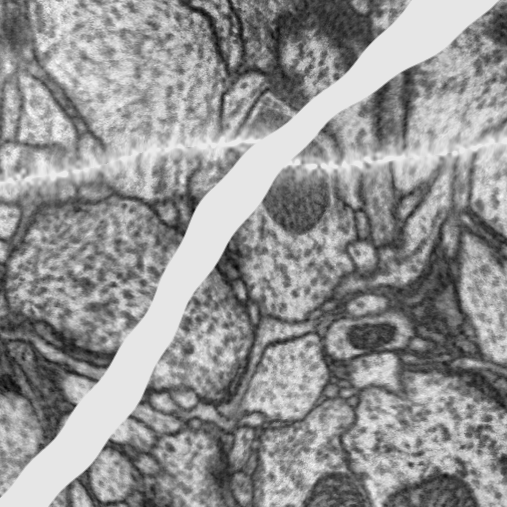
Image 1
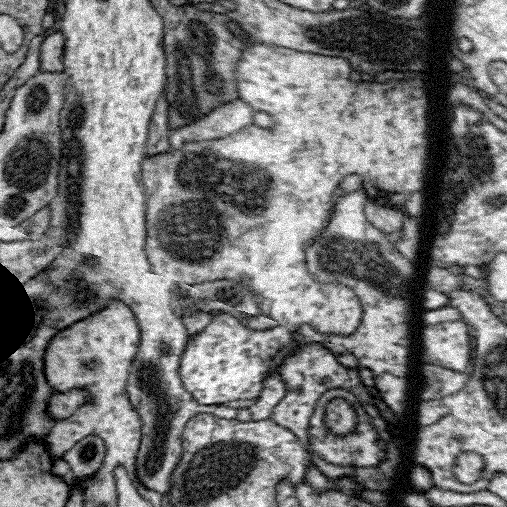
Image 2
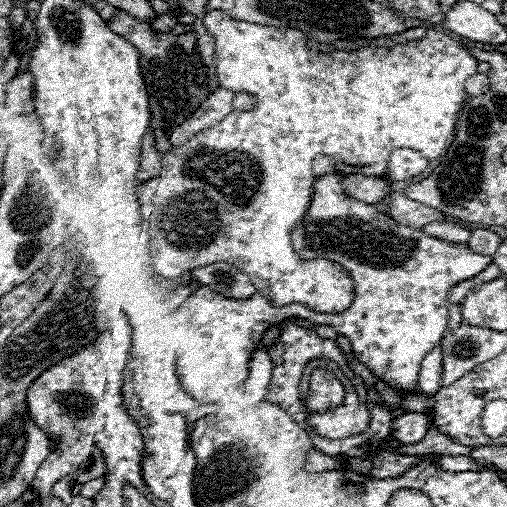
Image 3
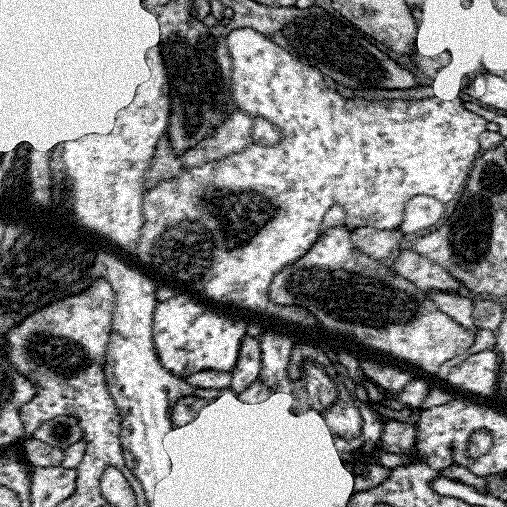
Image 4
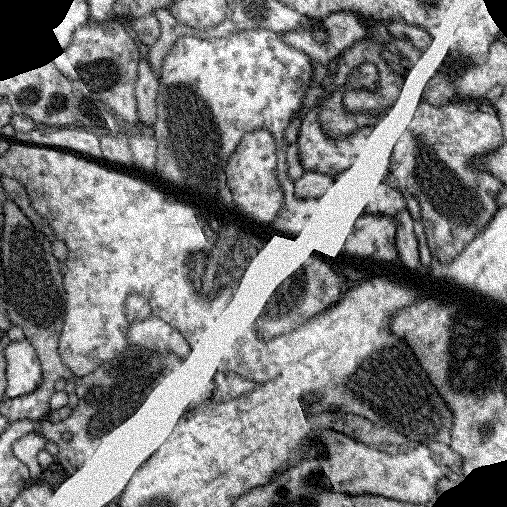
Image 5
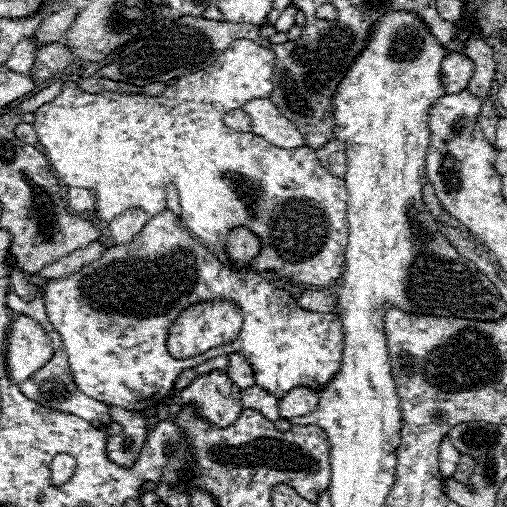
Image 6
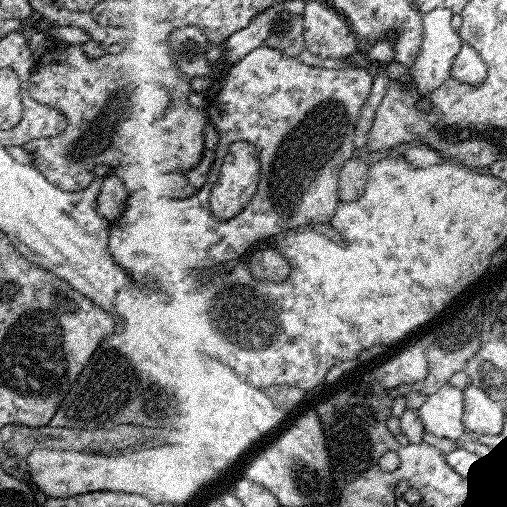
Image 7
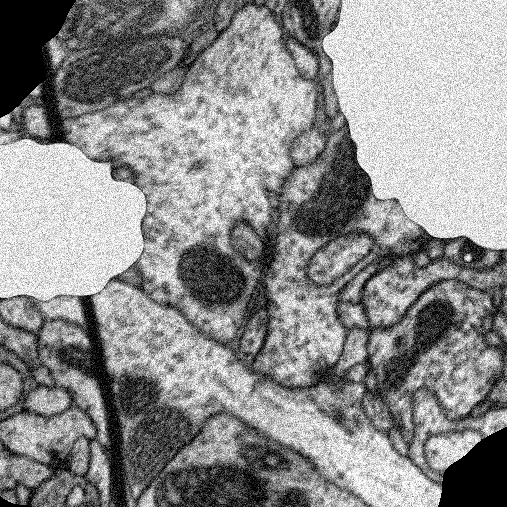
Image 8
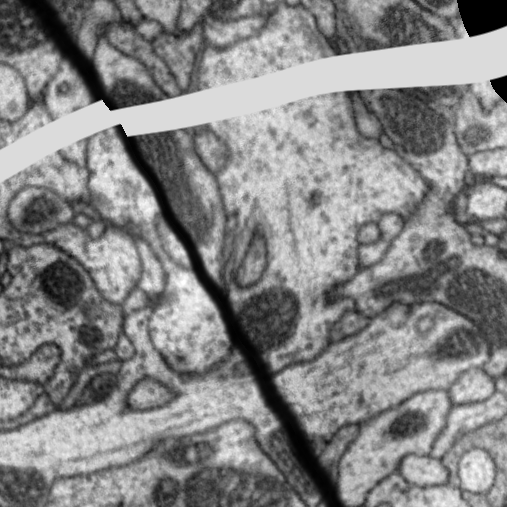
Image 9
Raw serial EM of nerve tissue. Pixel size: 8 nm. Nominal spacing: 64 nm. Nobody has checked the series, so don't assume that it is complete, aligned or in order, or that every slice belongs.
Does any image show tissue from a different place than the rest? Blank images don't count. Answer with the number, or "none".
1

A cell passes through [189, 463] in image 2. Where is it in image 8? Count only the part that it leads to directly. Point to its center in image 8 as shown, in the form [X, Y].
[438, 339]

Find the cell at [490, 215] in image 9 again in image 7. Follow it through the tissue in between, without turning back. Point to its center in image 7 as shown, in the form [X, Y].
[442, 415]

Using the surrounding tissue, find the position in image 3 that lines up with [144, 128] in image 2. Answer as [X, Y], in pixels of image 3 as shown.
[132, 154]

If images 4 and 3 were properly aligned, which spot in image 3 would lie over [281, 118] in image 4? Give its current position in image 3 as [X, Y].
[261, 85]

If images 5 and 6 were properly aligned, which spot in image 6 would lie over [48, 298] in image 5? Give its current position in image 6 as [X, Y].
[190, 56]

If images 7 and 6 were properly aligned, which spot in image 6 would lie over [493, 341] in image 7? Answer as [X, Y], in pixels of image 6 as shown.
[171, 10]

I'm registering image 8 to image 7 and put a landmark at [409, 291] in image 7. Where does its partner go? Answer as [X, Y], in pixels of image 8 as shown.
[194, 126]

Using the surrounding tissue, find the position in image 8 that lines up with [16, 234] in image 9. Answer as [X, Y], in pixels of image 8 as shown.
[492, 279]

